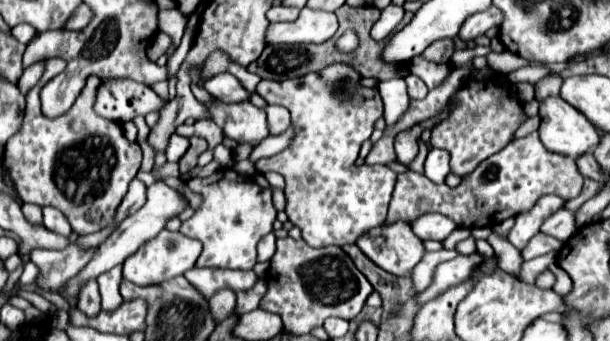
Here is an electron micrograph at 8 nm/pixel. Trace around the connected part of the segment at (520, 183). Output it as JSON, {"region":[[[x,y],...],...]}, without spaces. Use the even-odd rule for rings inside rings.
{"region":[[[532,132],[524,138],[512,140],[512,144],[492,154],[474,172],[464,176],[456,188],[450,188],[448,184],[434,184],[414,170],[398,174],[384,224],[394,224],[398,220],[410,224],[422,214],[438,212],[452,218],[458,226],[494,226],[520,212],[528,212],[544,194],[556,194],[564,200],[576,198],[582,190],[582,182],[584,176],[578,172],[576,162],[568,156],[546,150],[538,132]]]}

